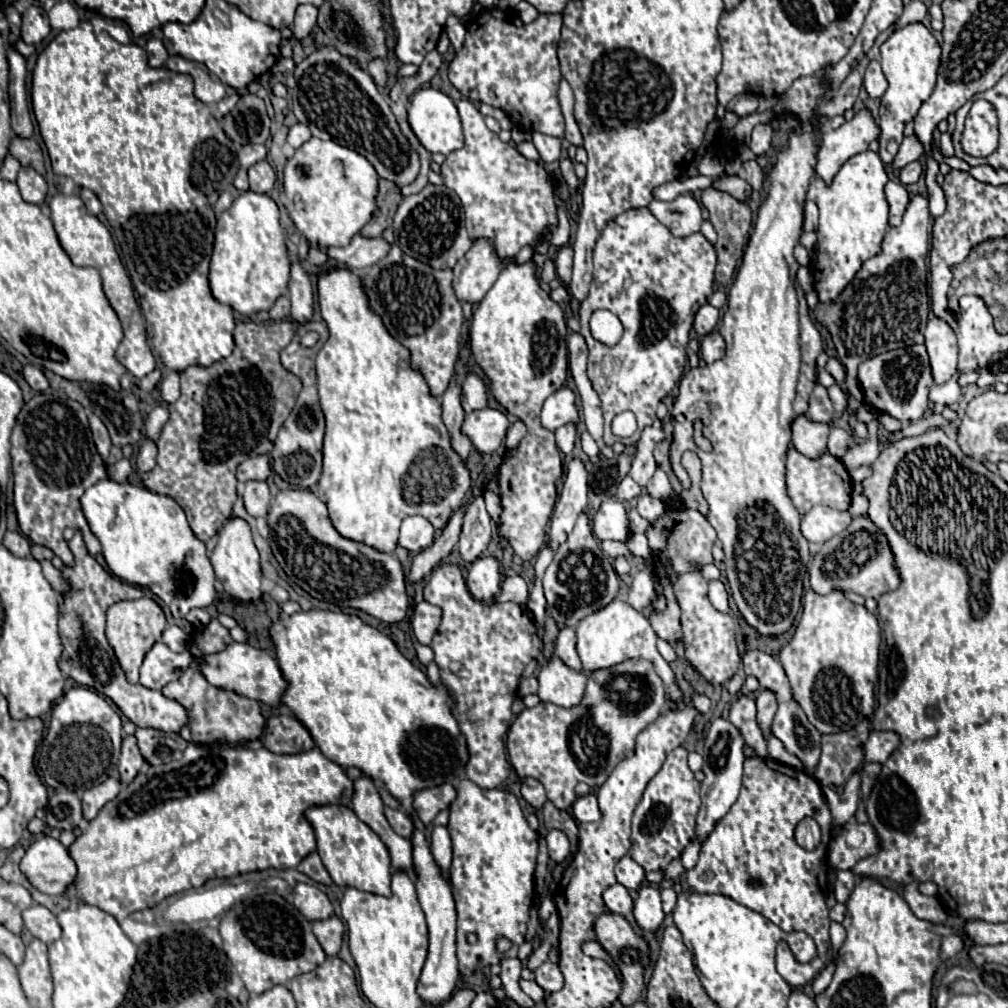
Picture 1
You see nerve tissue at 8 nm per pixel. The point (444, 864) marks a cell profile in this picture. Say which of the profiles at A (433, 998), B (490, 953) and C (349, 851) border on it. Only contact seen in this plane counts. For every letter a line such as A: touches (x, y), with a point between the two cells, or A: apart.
A: touches (436, 864)
B: touches (452, 851)
C: apart

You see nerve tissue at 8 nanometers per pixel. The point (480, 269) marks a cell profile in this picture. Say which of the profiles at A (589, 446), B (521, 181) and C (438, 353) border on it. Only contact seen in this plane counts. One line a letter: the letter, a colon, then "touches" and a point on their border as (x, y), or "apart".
A: apart
B: touches (492, 247)
C: touches (453, 289)

